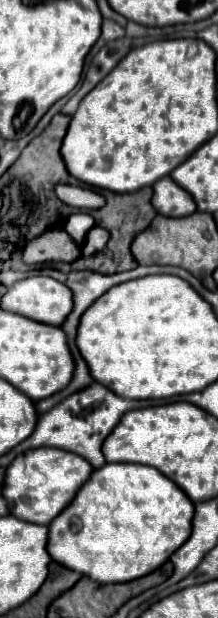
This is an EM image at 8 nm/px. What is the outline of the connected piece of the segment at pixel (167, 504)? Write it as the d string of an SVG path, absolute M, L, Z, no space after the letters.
M106 463L94 469L70 505L48 525L50 557L96 583L140 579L168 561L190 537L194 503L158 469L138 463Z

